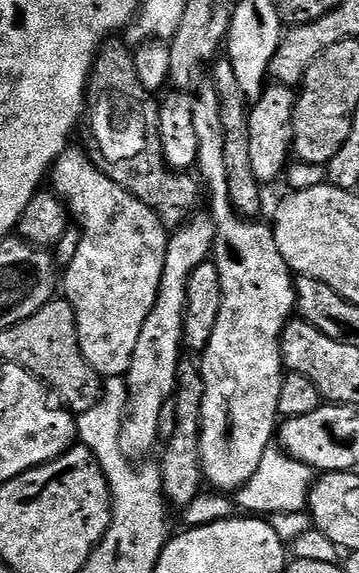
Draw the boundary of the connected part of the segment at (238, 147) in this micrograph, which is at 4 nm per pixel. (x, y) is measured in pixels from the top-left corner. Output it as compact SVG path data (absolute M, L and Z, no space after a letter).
M218 58L212 64L211 75L212 71L211 82L217 89L217 96L221 98L221 117L225 130L223 133L223 158L227 168L227 193L231 197L231 205L244 219L256 220L260 216L257 214L261 211L263 184L255 177L255 169L251 169L250 104L245 98L239 81L235 78L235 69L231 69L229 58Z

